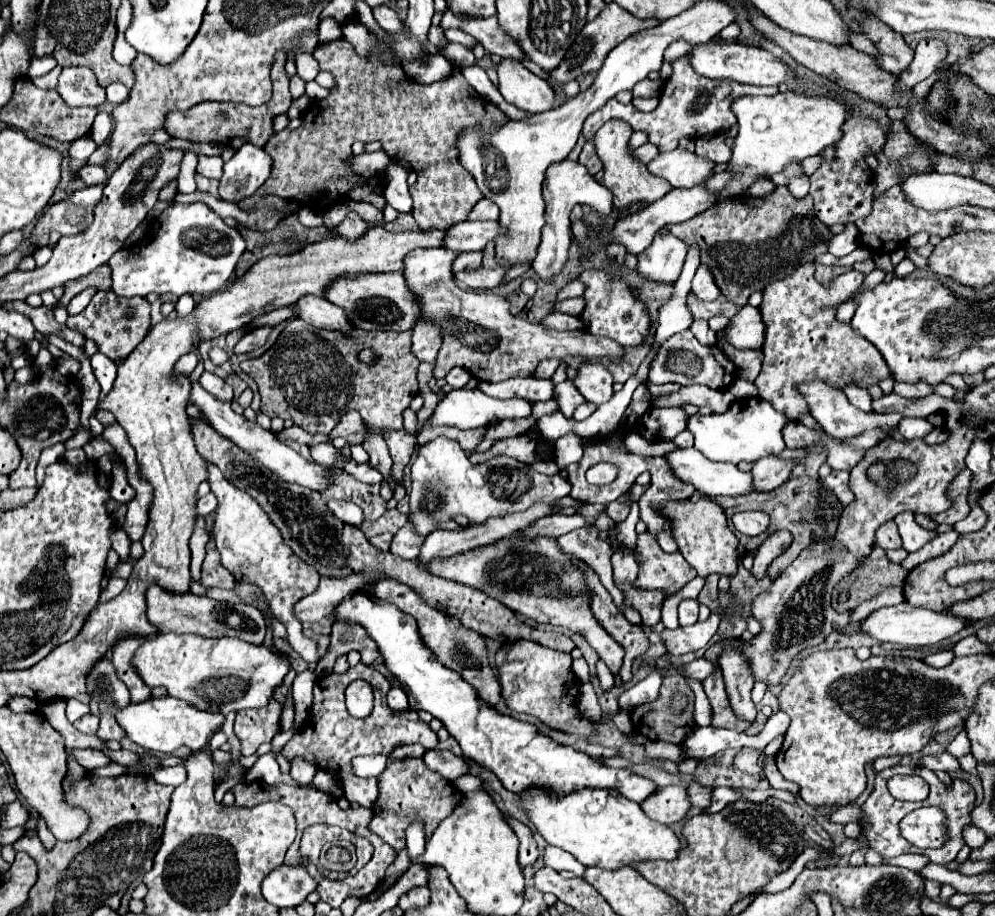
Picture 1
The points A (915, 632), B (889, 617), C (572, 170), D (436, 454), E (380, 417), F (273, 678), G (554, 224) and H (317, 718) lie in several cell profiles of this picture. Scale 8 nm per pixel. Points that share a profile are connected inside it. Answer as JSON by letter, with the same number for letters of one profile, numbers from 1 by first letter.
{"A":1,"B":1,"C":2,"D":3,"E":4,"F":5,"G":2,"H":6}

